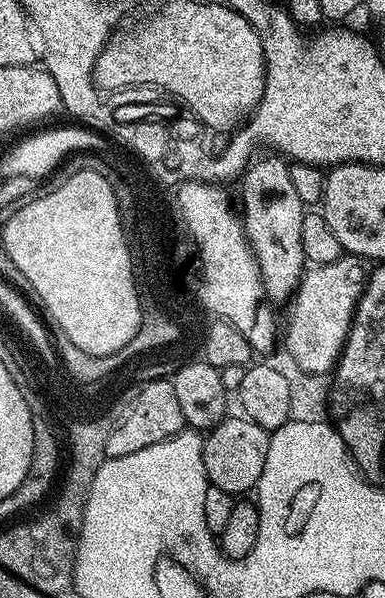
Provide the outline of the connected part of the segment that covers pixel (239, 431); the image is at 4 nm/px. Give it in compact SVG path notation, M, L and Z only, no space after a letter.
M228 415L216 429L206 434L203 442L203 458L205 459L205 475L213 487L221 487L221 491L229 491L233 495L247 495L254 490L261 479L261 471L272 460L272 434L266 429L257 427L248 417Z

